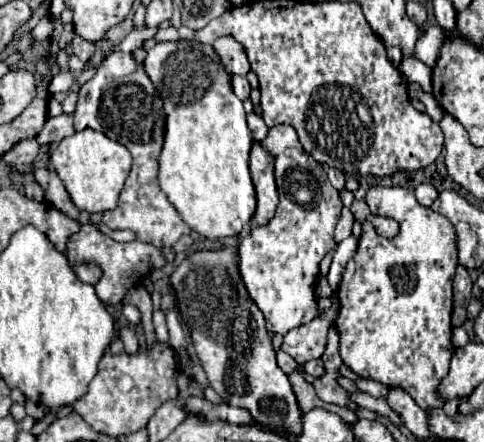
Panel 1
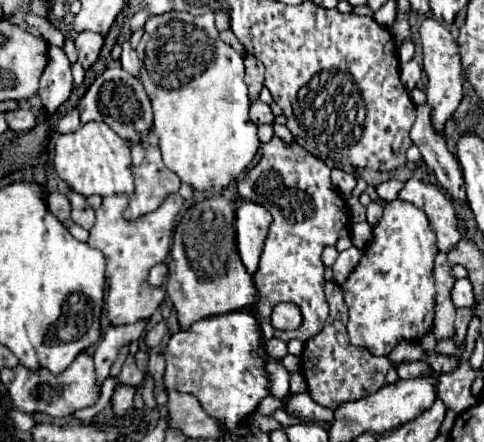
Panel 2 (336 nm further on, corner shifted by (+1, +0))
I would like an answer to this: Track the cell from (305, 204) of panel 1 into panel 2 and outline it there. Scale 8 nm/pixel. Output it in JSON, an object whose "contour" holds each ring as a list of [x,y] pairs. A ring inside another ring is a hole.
{"contour":[[[273,136],[261,146],[261,150],[263,156],[259,164],[247,170],[243,182],[239,182],[239,194],[251,202],[263,204],[273,216],[273,224],[269,228],[259,266],[253,274],[261,294],[257,306],[259,326],[265,340],[309,340],[323,328],[329,314],[329,306],[323,292],[325,266],[321,254],[327,246],[335,246],[335,242],[343,234],[349,234],[349,216],[345,200],[331,184],[331,168],[323,160],[311,156],[299,144],[285,144],[281,138]],[[279,302],[291,302],[299,306],[303,324],[297,330],[281,332],[271,326],[271,310]]]}

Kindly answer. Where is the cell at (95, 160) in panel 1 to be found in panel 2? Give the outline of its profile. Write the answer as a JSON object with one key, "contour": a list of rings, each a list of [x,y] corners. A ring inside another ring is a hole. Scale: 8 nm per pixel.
{"contour":[[[87,122],[79,130],[59,136],[55,144],[53,164],[59,178],[63,178],[69,188],[85,198],[93,194],[103,198],[113,194],[133,194],[129,144],[103,122]]]}

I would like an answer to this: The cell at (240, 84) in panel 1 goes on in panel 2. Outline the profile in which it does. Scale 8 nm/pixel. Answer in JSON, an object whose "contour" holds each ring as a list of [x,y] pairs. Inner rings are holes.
{"contour":[[[253,100],[253,102],[251,102],[249,116],[251,116],[253,124],[271,124],[271,122],[275,120],[275,116],[273,116],[271,110],[269,110],[269,106],[263,104],[261,100]]]}

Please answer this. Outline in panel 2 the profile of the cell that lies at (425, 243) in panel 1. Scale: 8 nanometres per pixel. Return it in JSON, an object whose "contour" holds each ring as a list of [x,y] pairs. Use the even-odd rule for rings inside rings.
{"contour":[[[405,200],[387,202],[359,264],[341,286],[349,308],[347,332],[353,346],[367,348],[373,356],[387,356],[401,340],[419,344],[431,332],[435,320],[433,262],[437,254],[437,238],[425,212]]]}

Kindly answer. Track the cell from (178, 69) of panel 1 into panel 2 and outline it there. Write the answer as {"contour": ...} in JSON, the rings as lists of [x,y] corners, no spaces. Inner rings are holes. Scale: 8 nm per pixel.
{"contour":[[[187,12],[149,16],[145,34],[137,46],[137,56],[141,60],[139,80],[153,104],[153,134],[159,138],[165,166],[193,190],[221,194],[239,174],[247,170],[259,148],[257,126],[249,120],[247,84],[243,82],[243,58],[219,38],[213,12],[203,16],[191,16]]]}

